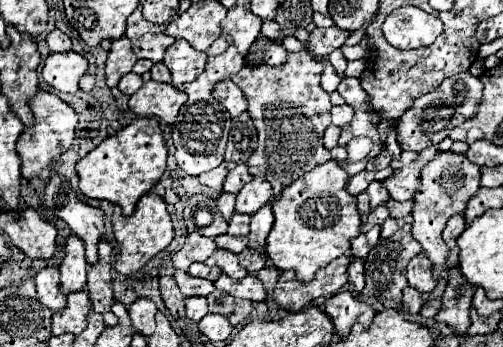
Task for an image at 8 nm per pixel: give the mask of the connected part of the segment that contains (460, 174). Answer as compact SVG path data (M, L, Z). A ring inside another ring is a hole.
M439 152L431 162L425 164L421 172L421 188L415 194L413 204L413 238L423 246L423 252L435 266L435 278L439 280L441 268L447 260L447 244L441 238L441 232L447 220L455 214L461 214L469 202L469 198L477 192L481 180L481 170L477 164L471 164L467 156L453 154L453 152Z

